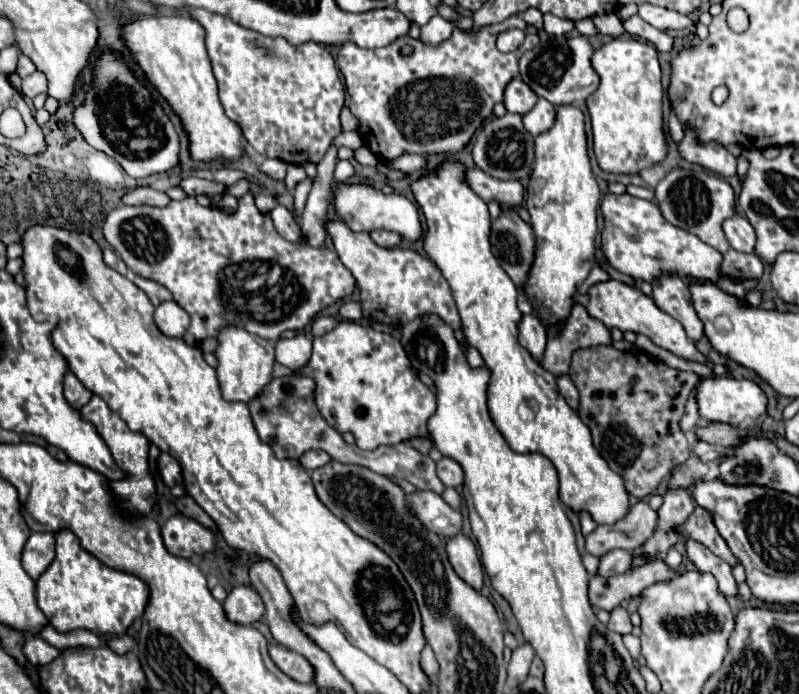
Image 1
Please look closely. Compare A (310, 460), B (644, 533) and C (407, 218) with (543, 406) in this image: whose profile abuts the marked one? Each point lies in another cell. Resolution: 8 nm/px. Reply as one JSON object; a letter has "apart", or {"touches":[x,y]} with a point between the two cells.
{"A":"apart","B":{"touches":[618,519]},"C":{"touches":[421,216]}}

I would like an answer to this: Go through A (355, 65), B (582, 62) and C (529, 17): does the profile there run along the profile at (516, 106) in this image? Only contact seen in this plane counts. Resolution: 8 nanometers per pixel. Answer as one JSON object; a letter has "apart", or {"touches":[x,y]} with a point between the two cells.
{"A":{"touches":[507,85]},"B":{"touches":[529,86]},"C":"apart"}

